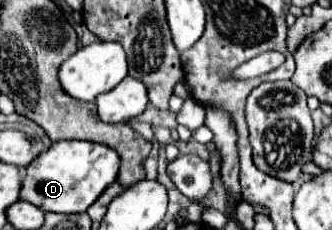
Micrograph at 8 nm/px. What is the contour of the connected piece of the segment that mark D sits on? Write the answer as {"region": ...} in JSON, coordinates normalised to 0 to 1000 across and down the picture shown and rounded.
{"region":[[[181,609],[78,730],[60,861],[96,878],[133,922],[247,930],[337,791],[349,791],[355,739],[361,687],[343,643],[265,609]]]}

